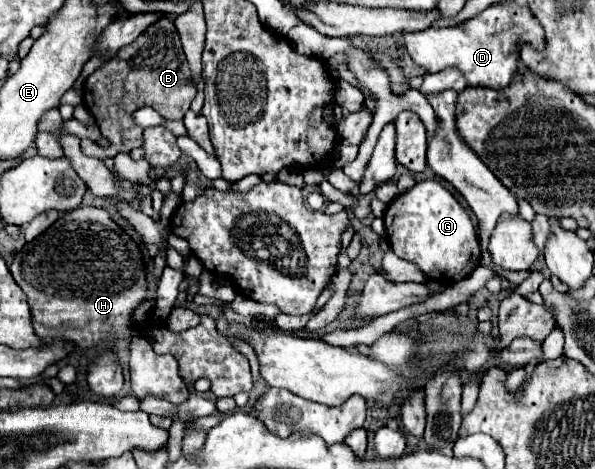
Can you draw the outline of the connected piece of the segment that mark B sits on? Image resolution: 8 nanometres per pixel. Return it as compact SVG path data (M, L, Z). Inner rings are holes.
M162 18L152 24L144 34L140 34L132 44L116 52L116 56L86 78L84 86L84 106L94 116L102 136L110 146L102 148L89 139L81 140L81 148L87 156L101 160L114 158L118 152L130 152L142 146L144 128L138 126L132 114L142 106L152 106L166 120L182 120L190 110L190 102L196 96L196 86L192 84L190 66L184 56L180 38L176 34L174 22Z

